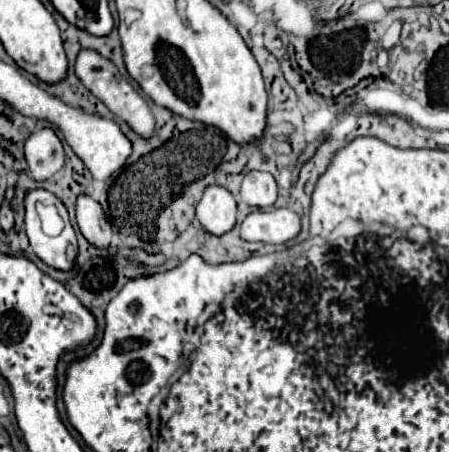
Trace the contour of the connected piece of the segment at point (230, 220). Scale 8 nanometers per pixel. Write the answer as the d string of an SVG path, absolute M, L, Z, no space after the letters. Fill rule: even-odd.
M208 186L196 206L196 218L210 234L224 234L236 224L236 200L222 186Z

